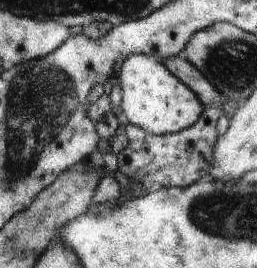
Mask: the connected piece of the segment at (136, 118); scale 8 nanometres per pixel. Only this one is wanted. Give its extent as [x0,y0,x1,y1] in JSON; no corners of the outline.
[119,54,205,135]

